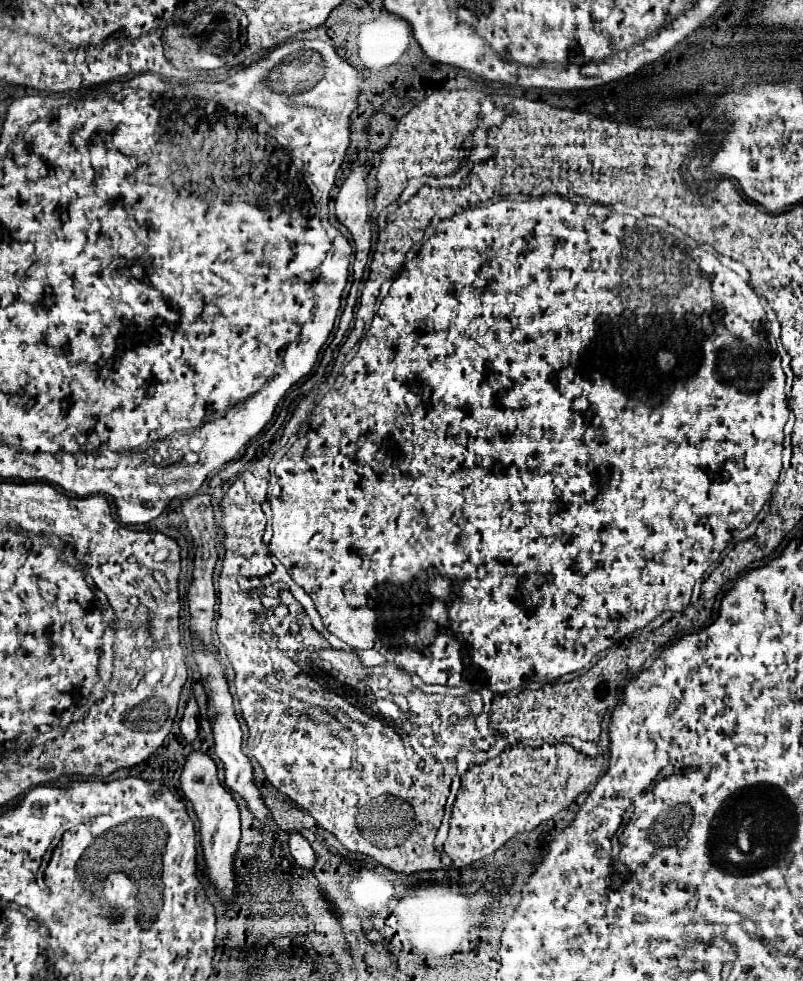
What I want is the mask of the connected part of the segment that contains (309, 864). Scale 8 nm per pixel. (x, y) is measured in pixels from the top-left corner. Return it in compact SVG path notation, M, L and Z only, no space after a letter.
M289 833L289 847L291 847L291 855L295 857L297 865L303 867L303 869L313 871L313 867L315 867L315 863L317 863L317 857L315 857L311 845L303 839L303 835L299 835L299 833Z

